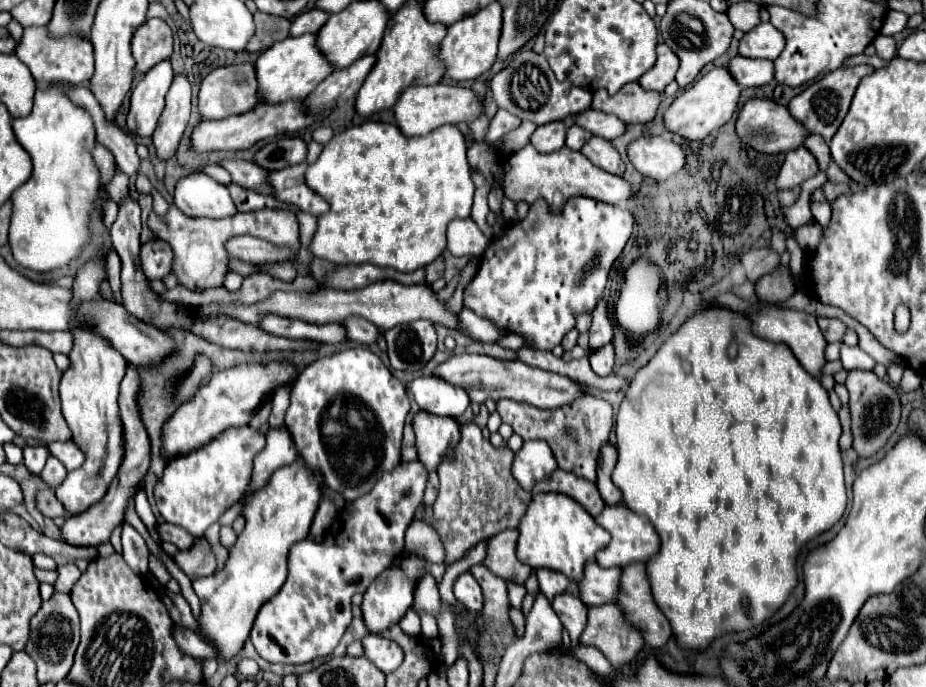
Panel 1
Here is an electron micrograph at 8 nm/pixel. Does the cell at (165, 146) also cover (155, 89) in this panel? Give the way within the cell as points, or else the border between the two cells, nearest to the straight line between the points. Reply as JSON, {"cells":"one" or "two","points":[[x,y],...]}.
{"cells":"two","points":[[153,139],[158,120],[165,108],[165,97],[172,85],[175,74]]}

